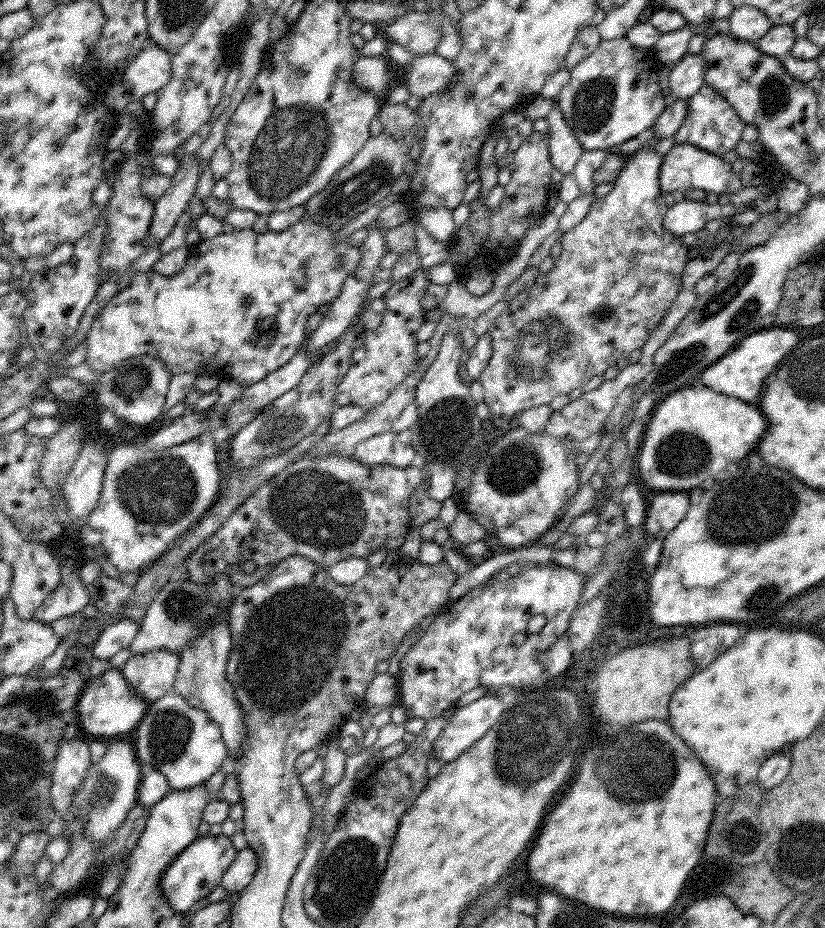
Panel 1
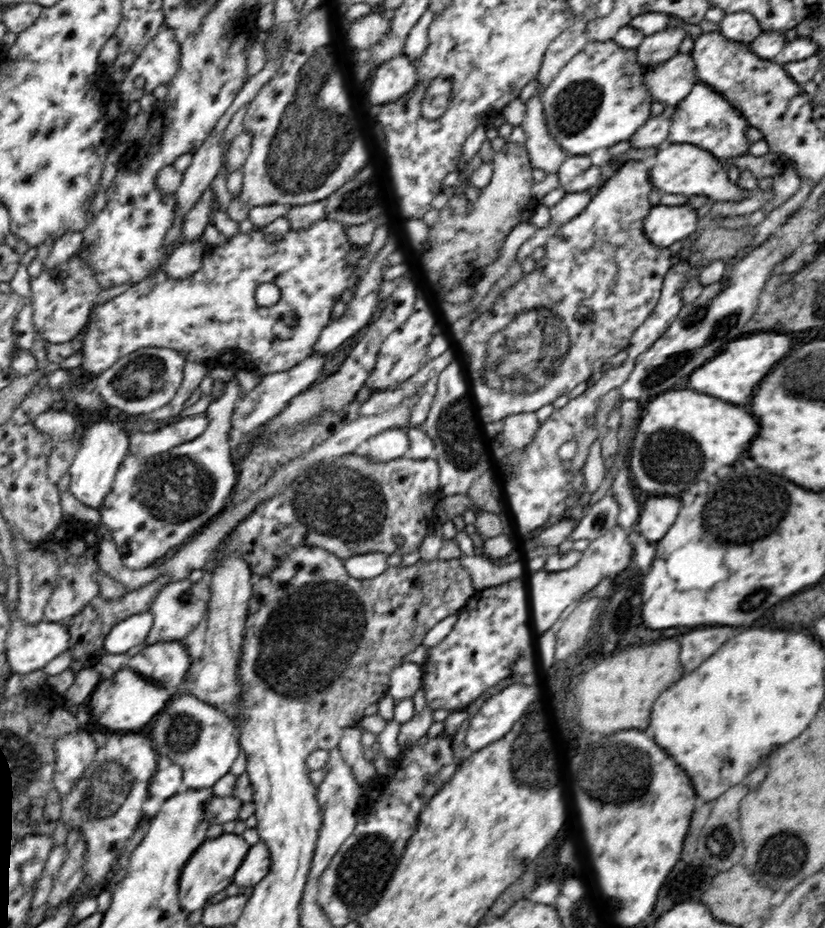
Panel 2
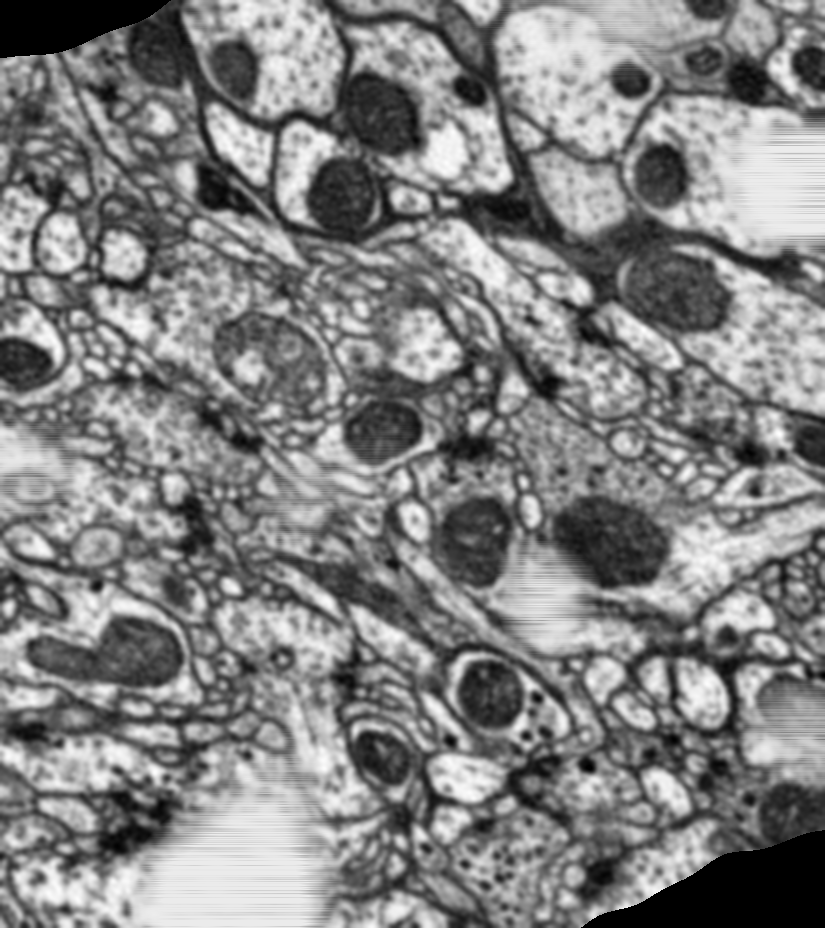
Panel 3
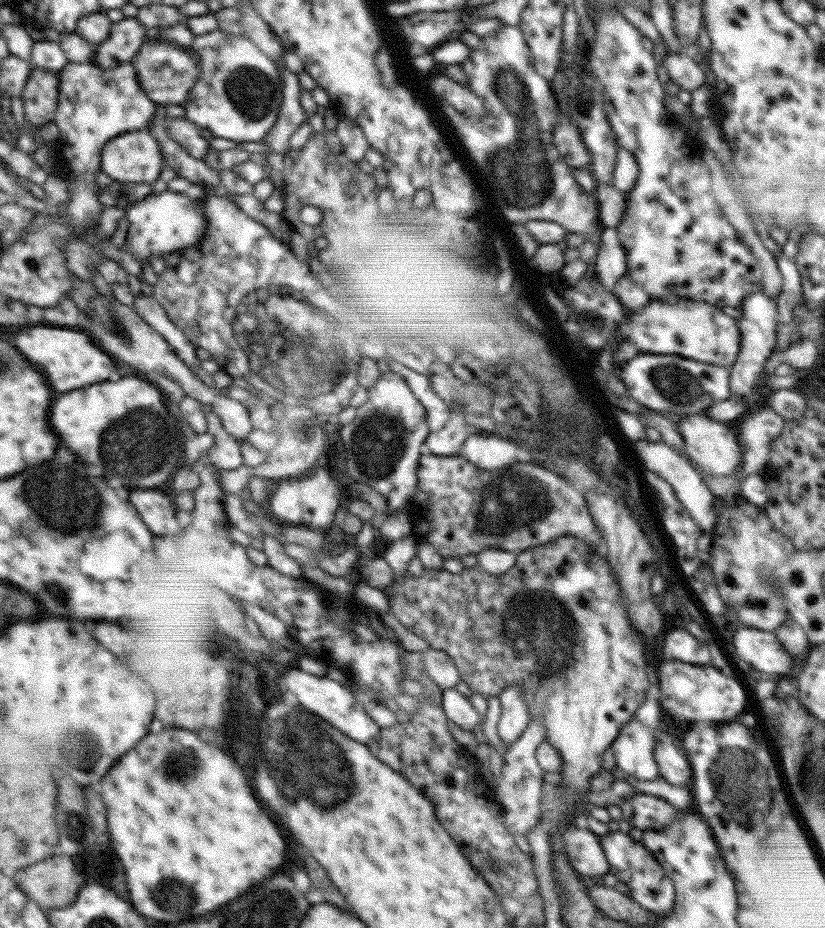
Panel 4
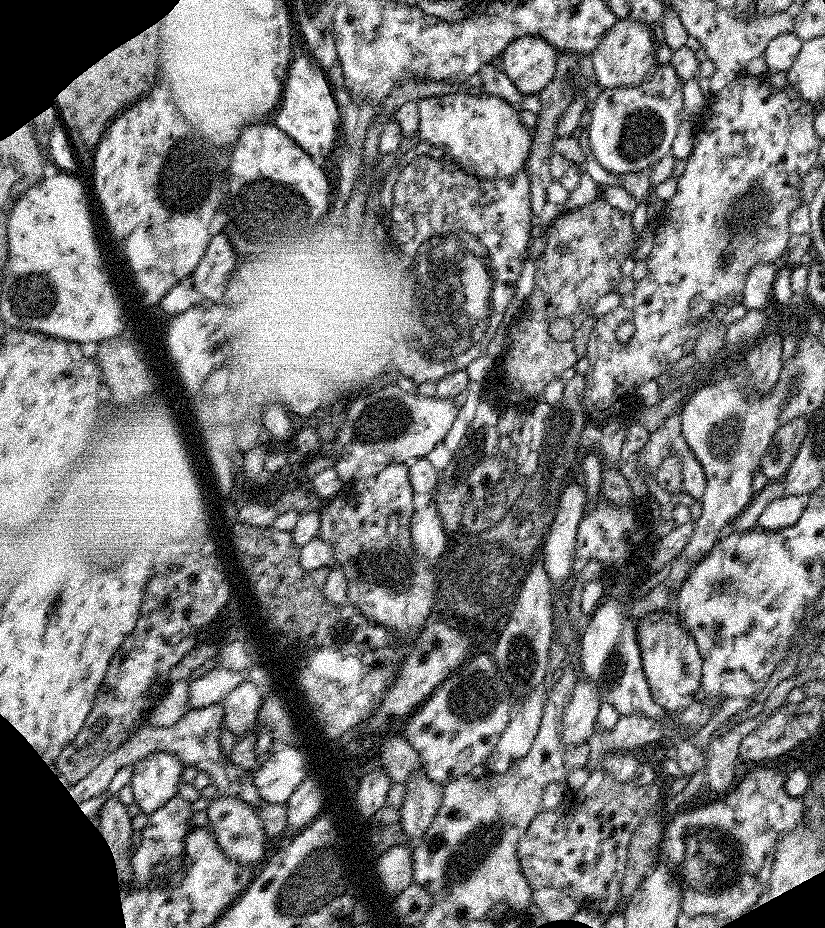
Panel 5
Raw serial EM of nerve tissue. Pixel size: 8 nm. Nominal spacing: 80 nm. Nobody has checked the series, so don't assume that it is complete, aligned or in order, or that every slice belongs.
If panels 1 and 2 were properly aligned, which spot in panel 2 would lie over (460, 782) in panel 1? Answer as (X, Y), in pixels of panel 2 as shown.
(479, 776)

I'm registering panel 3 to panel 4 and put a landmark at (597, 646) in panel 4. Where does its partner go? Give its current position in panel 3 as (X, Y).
(632, 592)

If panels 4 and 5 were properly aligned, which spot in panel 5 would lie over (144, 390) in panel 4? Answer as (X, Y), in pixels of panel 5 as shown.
(322, 198)

